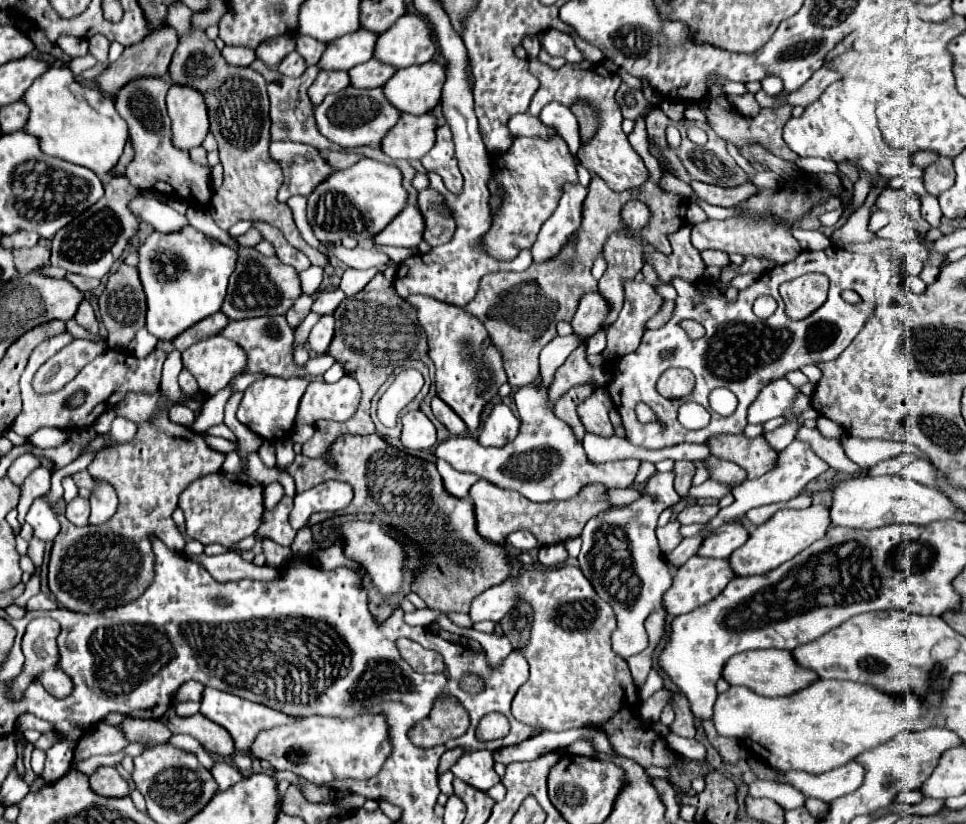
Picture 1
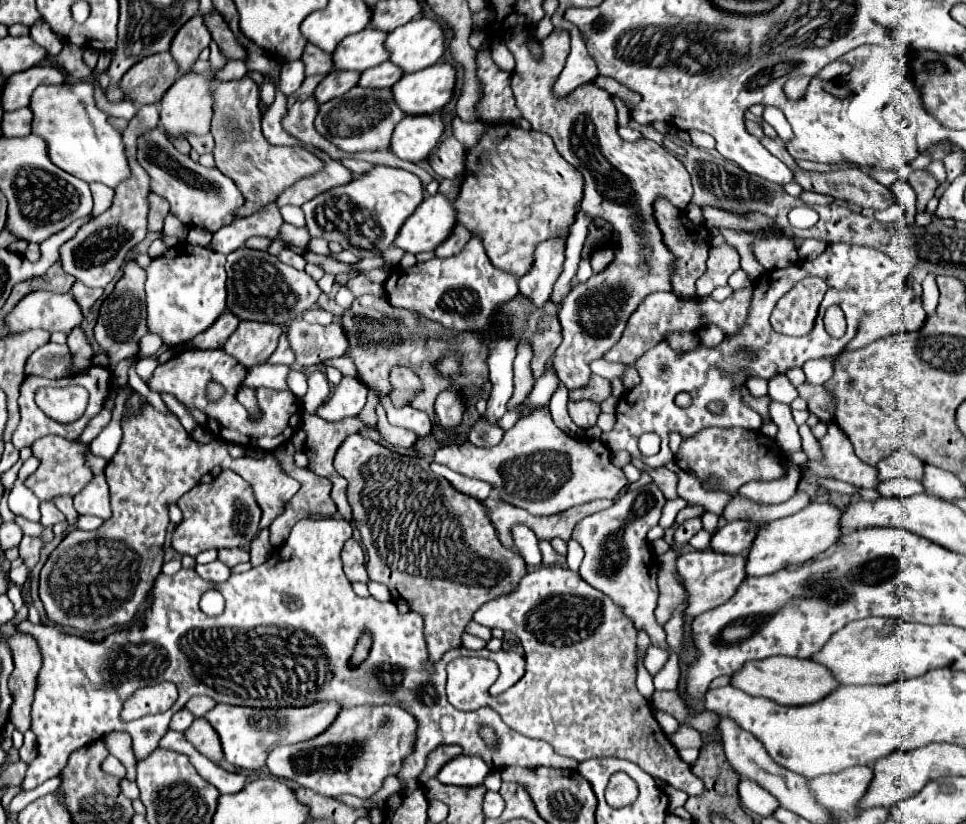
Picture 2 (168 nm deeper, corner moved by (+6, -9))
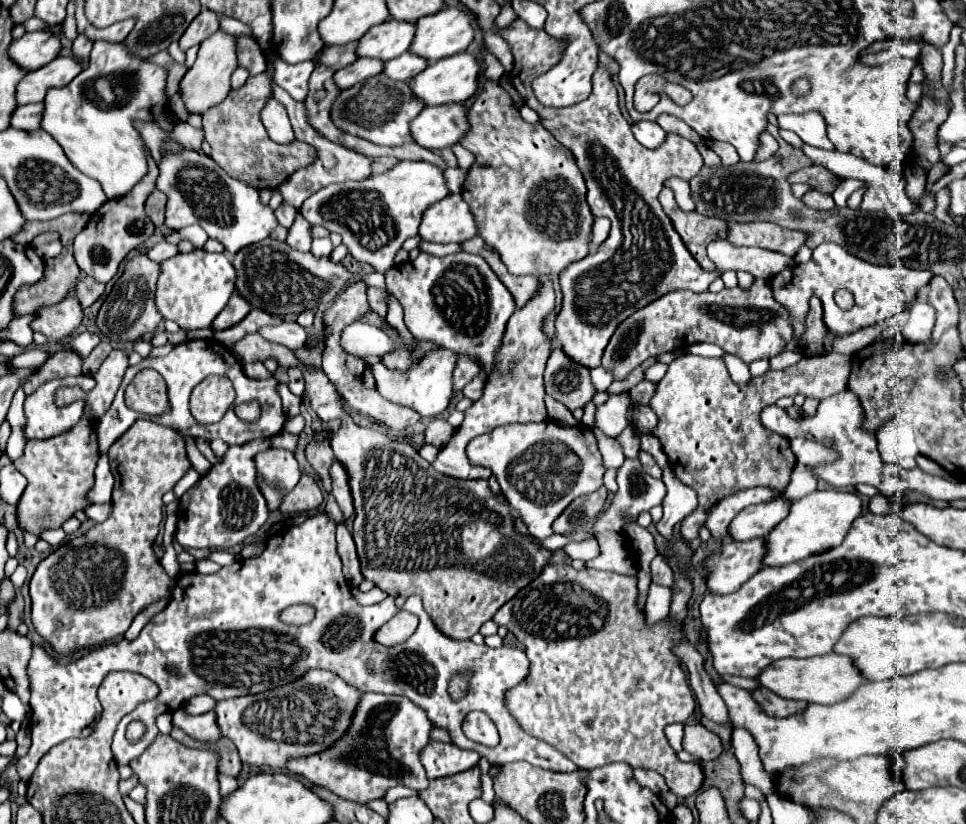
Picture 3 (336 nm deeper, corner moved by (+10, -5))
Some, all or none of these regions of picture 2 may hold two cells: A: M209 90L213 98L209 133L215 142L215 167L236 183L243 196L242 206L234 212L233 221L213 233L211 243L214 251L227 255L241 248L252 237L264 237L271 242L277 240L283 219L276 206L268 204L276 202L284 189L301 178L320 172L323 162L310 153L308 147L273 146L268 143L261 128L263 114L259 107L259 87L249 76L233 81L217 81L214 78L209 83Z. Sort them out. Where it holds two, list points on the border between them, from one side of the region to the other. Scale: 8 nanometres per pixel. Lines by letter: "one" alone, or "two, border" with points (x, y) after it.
A: two, border (267, 206), (265, 205), (257, 212), (246, 217), (234, 218)

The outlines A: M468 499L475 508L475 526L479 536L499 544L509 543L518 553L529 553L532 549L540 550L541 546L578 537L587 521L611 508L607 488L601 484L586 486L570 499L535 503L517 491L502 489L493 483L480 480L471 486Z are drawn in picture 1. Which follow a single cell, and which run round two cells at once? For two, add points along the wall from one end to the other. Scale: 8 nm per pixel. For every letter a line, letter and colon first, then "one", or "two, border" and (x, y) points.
A: two, border (505, 541), (506, 537), (514, 530), (524, 529), (529, 530), (541, 545)

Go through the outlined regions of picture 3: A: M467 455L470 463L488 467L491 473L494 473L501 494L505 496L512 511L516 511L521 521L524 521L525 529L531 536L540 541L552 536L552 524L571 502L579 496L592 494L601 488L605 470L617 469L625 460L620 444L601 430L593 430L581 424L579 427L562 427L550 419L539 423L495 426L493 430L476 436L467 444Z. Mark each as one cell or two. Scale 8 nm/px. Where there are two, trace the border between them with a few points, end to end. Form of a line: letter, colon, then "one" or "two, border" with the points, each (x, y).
A: two, border (593, 430), (602, 465), (605, 469)

